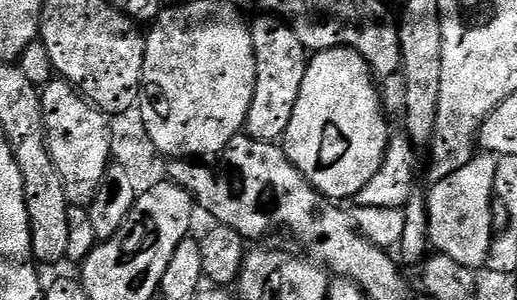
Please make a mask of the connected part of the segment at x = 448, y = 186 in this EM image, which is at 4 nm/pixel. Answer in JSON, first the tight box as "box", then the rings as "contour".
{"box":[426,154,497,271],"contour":[[[475,154],[464,167],[435,182],[426,195],[428,238],[431,246],[437,252],[446,254],[448,258],[473,271],[485,266],[494,236],[492,202],[496,167],[497,160],[491,159],[489,154]]]}

